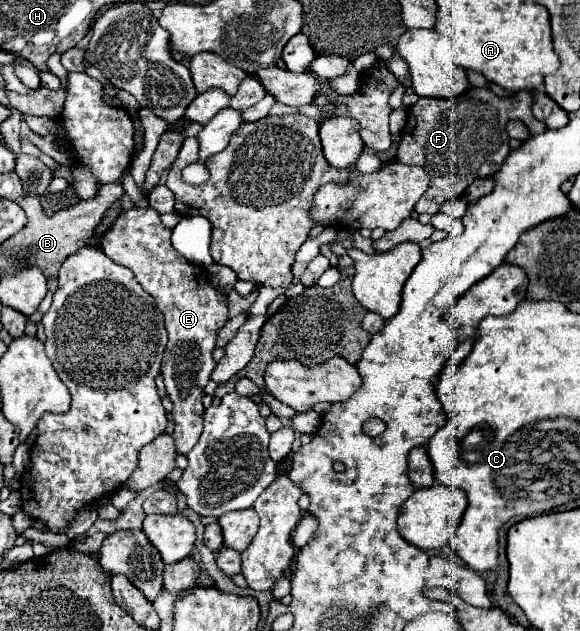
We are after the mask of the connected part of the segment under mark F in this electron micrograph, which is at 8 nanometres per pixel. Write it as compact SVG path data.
M473 87L467 91L467 95L461 95L457 99L419 99L407 115L407 125L405 133L401 133L401 141L397 147L397 161L407 163L407 165L421 165L431 177L431 185L427 193L417 201L415 213L437 213L449 199L461 197L465 189L475 181L475 179L485 179L495 175L503 161L509 155L509 135L505 131L505 125L509 119L521 119L531 127L531 133L541 133L545 131L545 123L537 121L531 113L531 93L529 91L519 91L513 97L497 97L489 89L479 89Z

